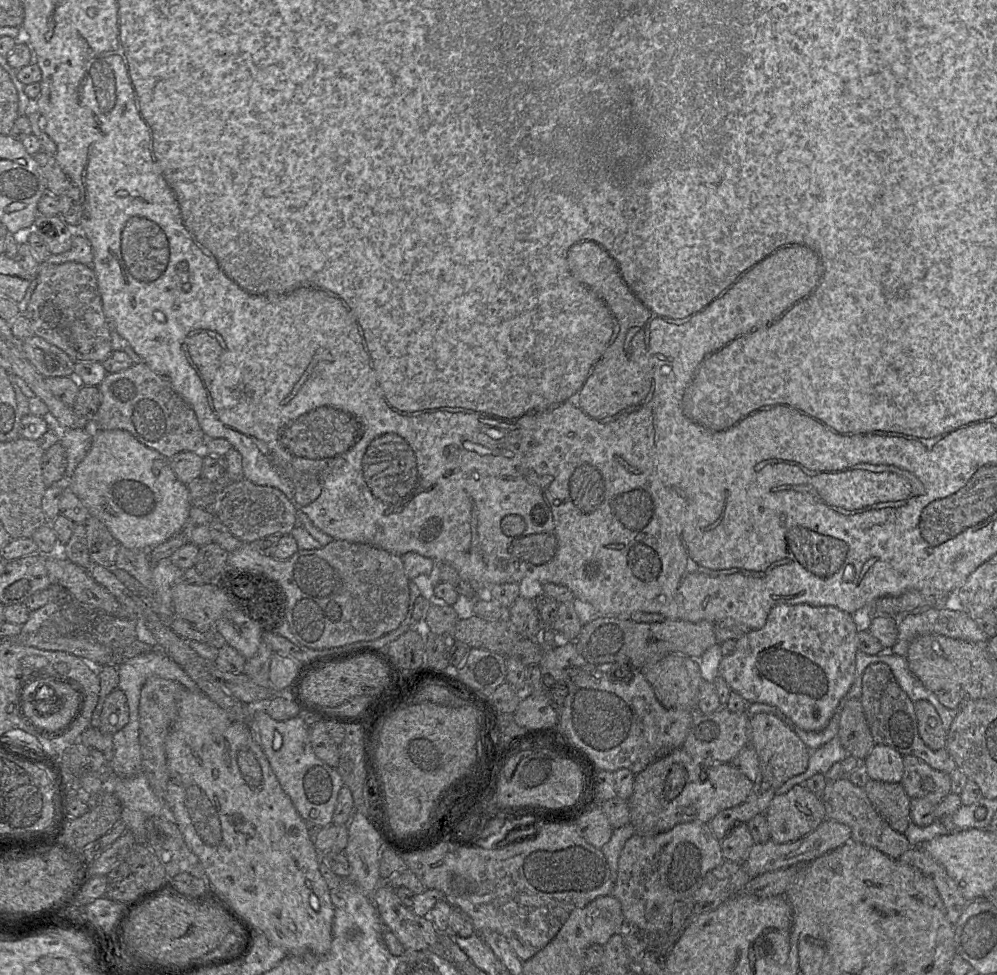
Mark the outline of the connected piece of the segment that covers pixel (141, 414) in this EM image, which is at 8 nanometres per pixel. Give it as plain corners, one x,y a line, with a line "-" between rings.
144,362
134,364
130,368
116,373
107,373
97,386
101,394
101,402
93,425
97,430
125,430
140,443
154,449
171,459
180,452
202,452
206,437
201,429
193,409
174,391
170,381
153,372

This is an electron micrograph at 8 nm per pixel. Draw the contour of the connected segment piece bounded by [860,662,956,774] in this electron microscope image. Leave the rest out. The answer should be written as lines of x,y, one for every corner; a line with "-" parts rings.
877,662
870,664
865,669
862,677
860,701
875,744
889,746
902,756
915,756
931,768
946,774
950,774
955,770
956,764
945,748
932,750
920,738
914,703
900,688
888,665

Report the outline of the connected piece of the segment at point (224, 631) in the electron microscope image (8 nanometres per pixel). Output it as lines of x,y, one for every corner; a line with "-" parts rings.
237,608
226,612
216,622
215,631
227,645
235,648
247,660
257,654
263,643
260,625

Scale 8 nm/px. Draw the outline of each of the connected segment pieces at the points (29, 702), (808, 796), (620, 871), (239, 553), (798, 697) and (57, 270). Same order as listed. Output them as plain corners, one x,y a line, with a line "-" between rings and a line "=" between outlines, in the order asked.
35,677
25,683
23,690
24,710
37,725
56,729
63,726
74,713
78,698
76,691
68,684
57,682
52,677
=
795,785
784,794
775,794
764,815
770,840
777,844
808,835
826,819
821,798
804,785
=
691,821
691,822
686,822
686,823
680,823
680,824
677,824
675,825
673,828
671,828
670,830
668,831
665,831
665,832
661,832
661,833
658,833
658,834
655,834
655,835
639,835
639,834
634,834
632,835
624,844
623,848
622,848
622,851
620,853
620,856
619,856
619,859
618,859
618,868
617,868
617,877
616,877
616,880
614,882
614,885
613,885
613,888
611,890
611,895
614,896
621,904
621,909
622,909
622,913
623,913
623,916
624,916
624,920
625,920
625,923
628,925
628,924
632,924
632,925
636,925
637,927
639,927
640,929
642,929
643,931
645,931
647,934
648,934
648,949
649,949
649,940
651,940
651,936
660,936
661,933
665,933
668,931
669,929
669,926
671,924
671,916
672,916
672,911
673,911
673,905
678,902
678,901
681,901
681,900
684,900
686,898
688,898
689,896
691,896
702,884
702,881
703,879
705,878
706,874
713,870
714,868
716,868
717,866
719,866
721,863
723,863
724,858
723,858
723,855
722,855
722,851
721,851
721,841
717,840
715,838
715,836
713,835
712,833
712,830
710,828
710,825
709,823
705,823
705,822
702,822
702,821
=
333,540
320,549
298,550
286,560
277,560
244,543
228,554
228,567
262,574
277,582
286,597
286,619
296,639
306,647
323,650
360,641
376,640
396,630
409,606
409,581
401,556
374,546
=
779,604
770,611
764,627
750,630
736,640
733,653
720,661
718,677
748,704
774,706
793,725
805,731
821,731
843,703
854,682
858,631
853,616
836,607
=
41,262
37,278
38,278
38,284
37,284
37,287
34,293
32,294
26,313
20,314
20,315
25,315
27,317
27,319
29,320
31,324
31,328
33,329
34,334
43,338
50,344
60,348
70,357
70,359
74,363
77,363
77,362
100,362
102,363
112,352
110,325
102,309
102,300
101,300
101,296
98,291
97,278
94,273
94,270
92,269
92,266
87,266
81,263
77,263
77,262
66,262
66,263
62,263
58,265
52,265
46,262

